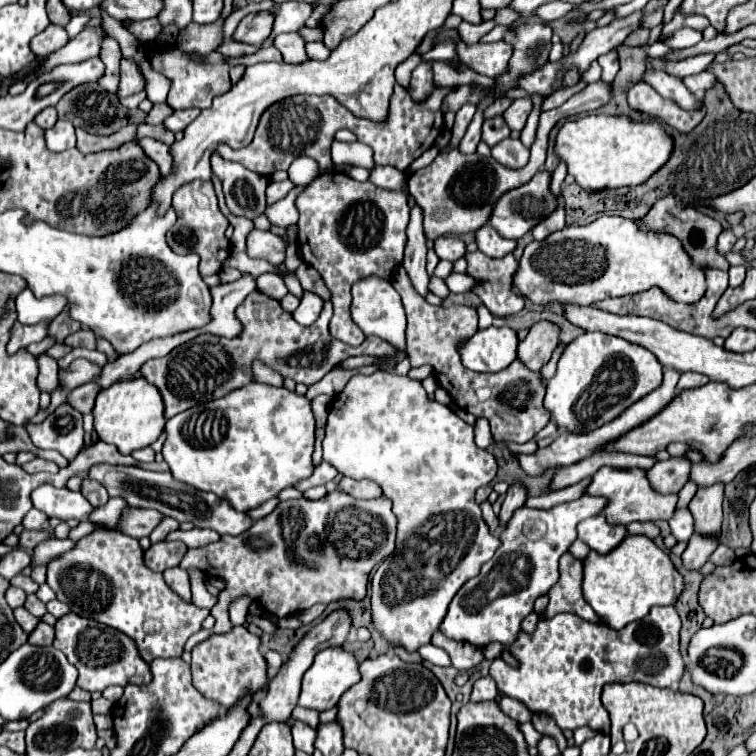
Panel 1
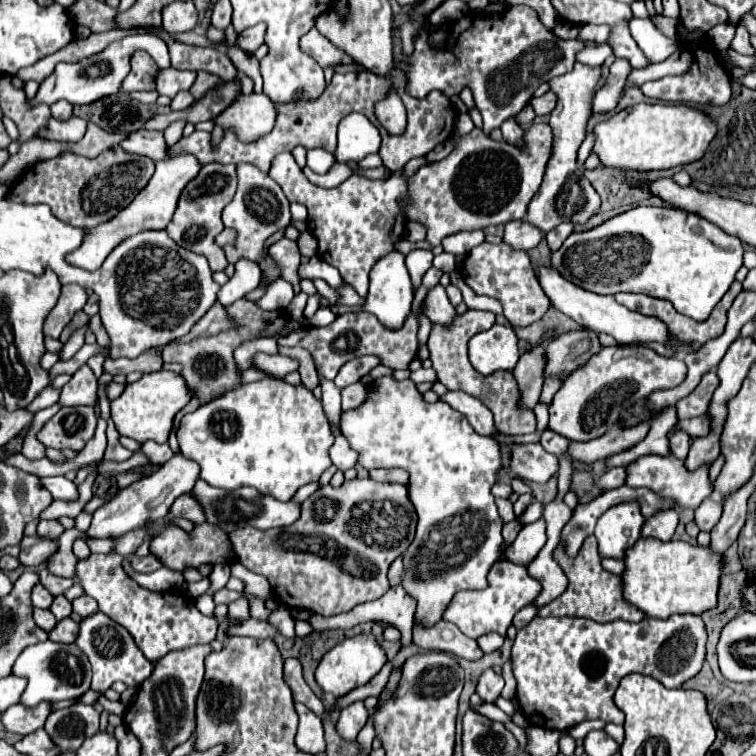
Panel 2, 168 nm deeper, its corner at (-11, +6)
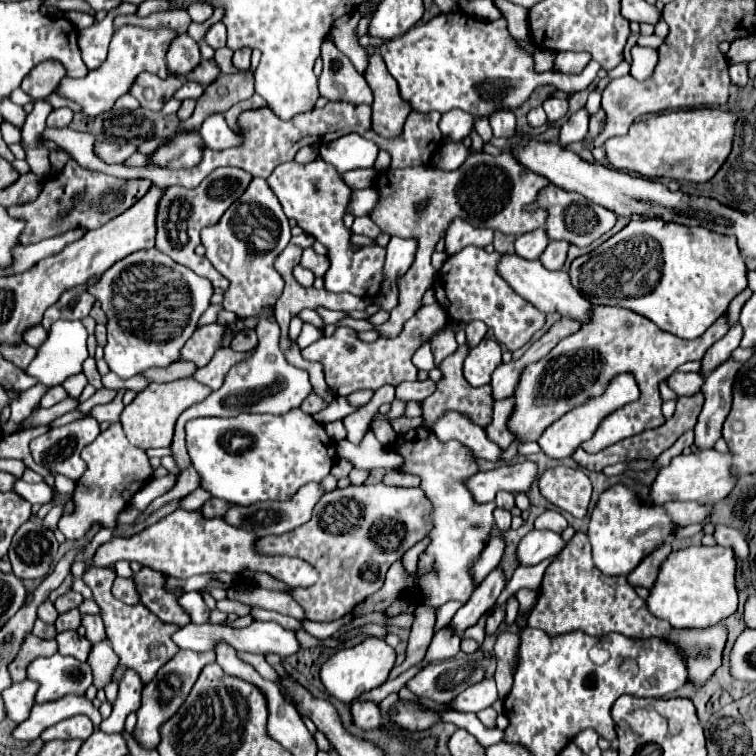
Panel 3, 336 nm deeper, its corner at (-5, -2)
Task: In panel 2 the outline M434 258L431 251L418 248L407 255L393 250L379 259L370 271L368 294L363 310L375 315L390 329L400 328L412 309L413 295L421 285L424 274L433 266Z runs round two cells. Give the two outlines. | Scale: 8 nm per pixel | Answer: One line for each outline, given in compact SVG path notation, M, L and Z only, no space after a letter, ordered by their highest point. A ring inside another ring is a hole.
M419 248L412 250L405 257L405 264L408 269L407 271L409 271L409 277L411 277L414 289L413 293L415 294L415 291L422 283L424 274L433 266L432 261L435 257L431 251Z
M396 250L379 259L370 271L370 282L366 305L363 310L375 315L383 325L390 329L400 328L411 311L414 289L405 264L405 255Z

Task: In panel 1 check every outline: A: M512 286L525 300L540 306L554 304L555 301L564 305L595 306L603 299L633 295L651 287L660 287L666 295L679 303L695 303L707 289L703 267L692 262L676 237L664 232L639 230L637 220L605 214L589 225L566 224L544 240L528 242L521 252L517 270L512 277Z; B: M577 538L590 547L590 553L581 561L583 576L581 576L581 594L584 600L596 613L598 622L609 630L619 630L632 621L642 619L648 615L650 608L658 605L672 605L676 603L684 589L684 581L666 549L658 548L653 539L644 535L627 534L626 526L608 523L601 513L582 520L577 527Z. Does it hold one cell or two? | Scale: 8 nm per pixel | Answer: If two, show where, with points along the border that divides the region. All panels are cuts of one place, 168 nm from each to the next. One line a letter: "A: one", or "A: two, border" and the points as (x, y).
A: one
B: two, border (626, 533), (622, 540), (607, 552), (591, 550)

